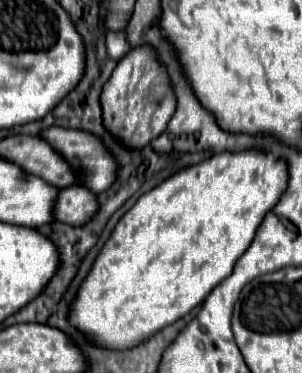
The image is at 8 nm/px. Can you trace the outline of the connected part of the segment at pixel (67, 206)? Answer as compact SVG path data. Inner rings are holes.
M82 185L60 189L54 209L56 221L68 225L84 225L92 213L96 213L96 195L90 189L84 189Z

